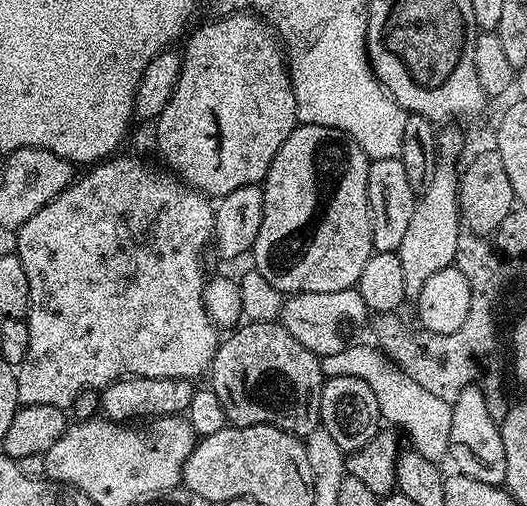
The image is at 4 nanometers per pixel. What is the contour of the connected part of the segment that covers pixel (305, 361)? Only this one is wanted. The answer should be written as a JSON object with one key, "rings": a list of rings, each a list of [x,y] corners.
{"rings":[[[277,320],[274,322],[246,321],[244,324],[238,325],[230,334],[233,335],[226,342],[224,339],[218,345],[213,357],[213,364],[207,371],[208,385],[215,392],[215,396],[219,396],[219,404],[223,404],[226,423],[234,426],[277,426],[279,429],[288,432],[288,434],[298,436],[304,436],[318,429],[321,420],[321,386],[326,379],[326,375],[321,373],[321,358],[311,353],[307,348],[303,348],[303,344],[299,344],[299,340],[295,340],[295,336],[291,336],[291,332],[287,332],[287,328],[282,326],[280,321]]]}

